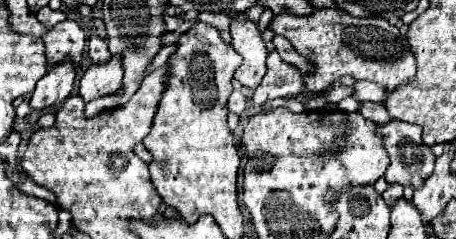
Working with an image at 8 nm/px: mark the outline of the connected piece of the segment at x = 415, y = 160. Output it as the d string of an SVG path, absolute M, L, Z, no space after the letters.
M392 121L388 125L378 125L378 133L384 137L384 147L390 155L390 167L384 175L386 183L400 183L400 185L408 185L412 189L420 189L422 181L426 181L426 177L430 177L432 169L434 169L434 153L430 151L428 145L422 143L422 129L418 129L418 125L410 125L404 121Z

